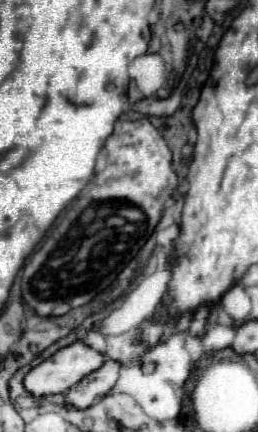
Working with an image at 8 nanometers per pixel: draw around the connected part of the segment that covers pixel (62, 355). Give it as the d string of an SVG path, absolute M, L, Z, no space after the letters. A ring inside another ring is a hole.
M73 342L31 368L23 378L23 386L35 398L65 394L69 386L75 386L85 374L95 372L101 364L103 356L99 352L83 342Z

